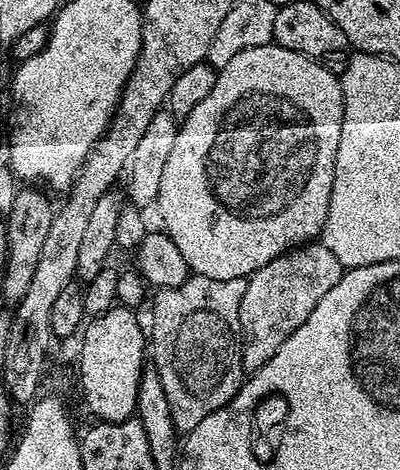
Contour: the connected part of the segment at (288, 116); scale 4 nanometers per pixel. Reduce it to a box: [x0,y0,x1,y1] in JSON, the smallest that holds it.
[156,42,342,279]

